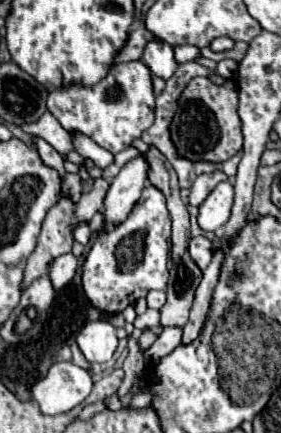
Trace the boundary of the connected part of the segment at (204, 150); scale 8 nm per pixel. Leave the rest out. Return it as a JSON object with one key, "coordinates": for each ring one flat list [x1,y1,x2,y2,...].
{"coordinates":[[194,77,178,99,176,115,170,123,170,139,180,157,188,161,224,163,242,149,242,129,236,113,238,91,234,81,214,85,208,77]]}

